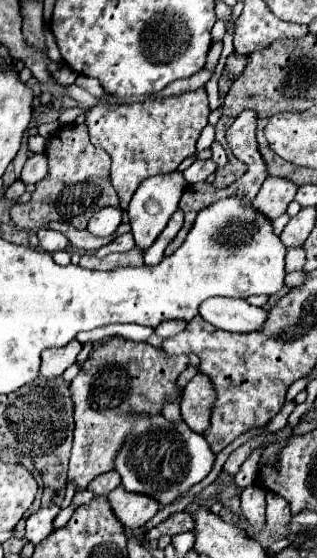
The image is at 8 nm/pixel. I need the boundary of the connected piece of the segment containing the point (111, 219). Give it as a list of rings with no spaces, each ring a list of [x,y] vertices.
[[[106,206],[104,210],[98,210],[90,222],[88,222],[88,232],[94,236],[110,236],[122,222],[124,210],[120,206]]]

